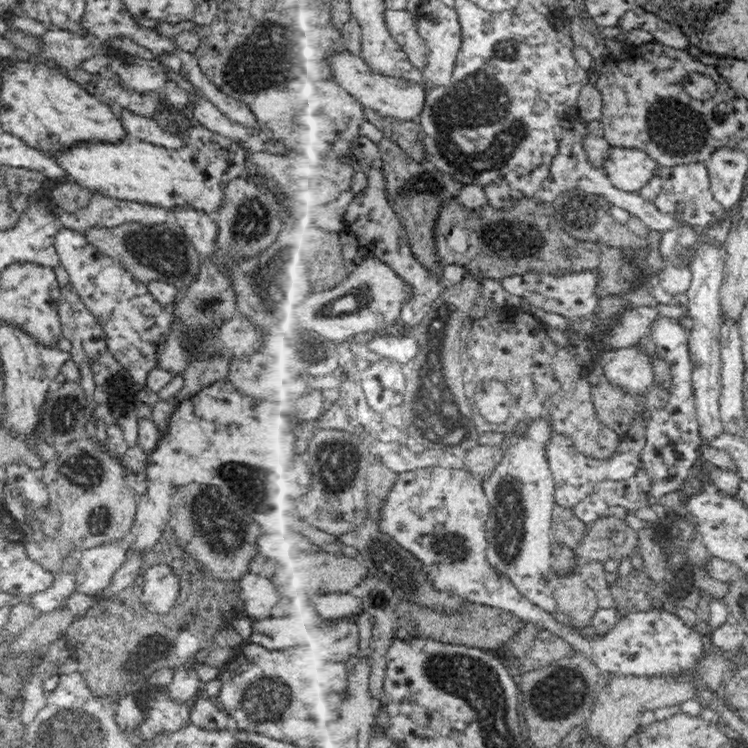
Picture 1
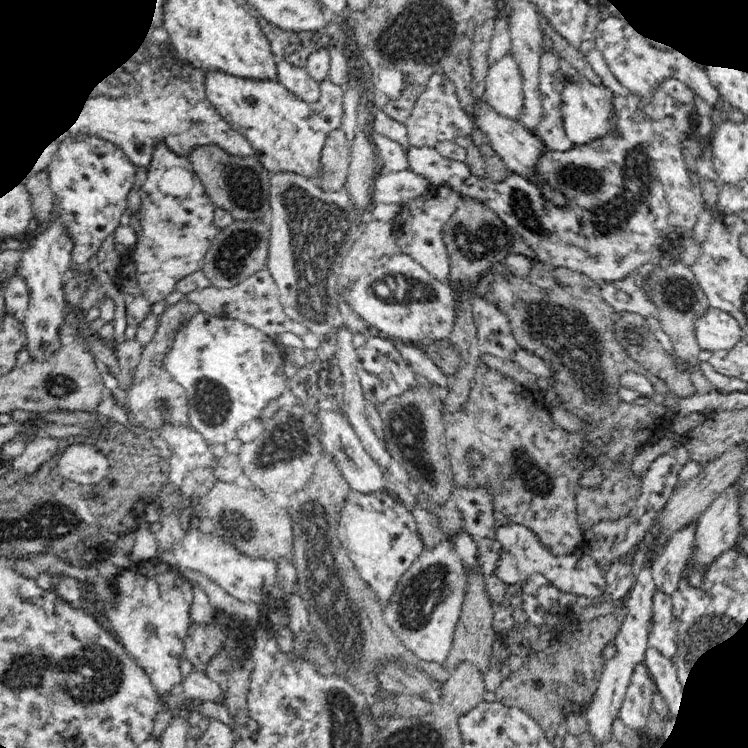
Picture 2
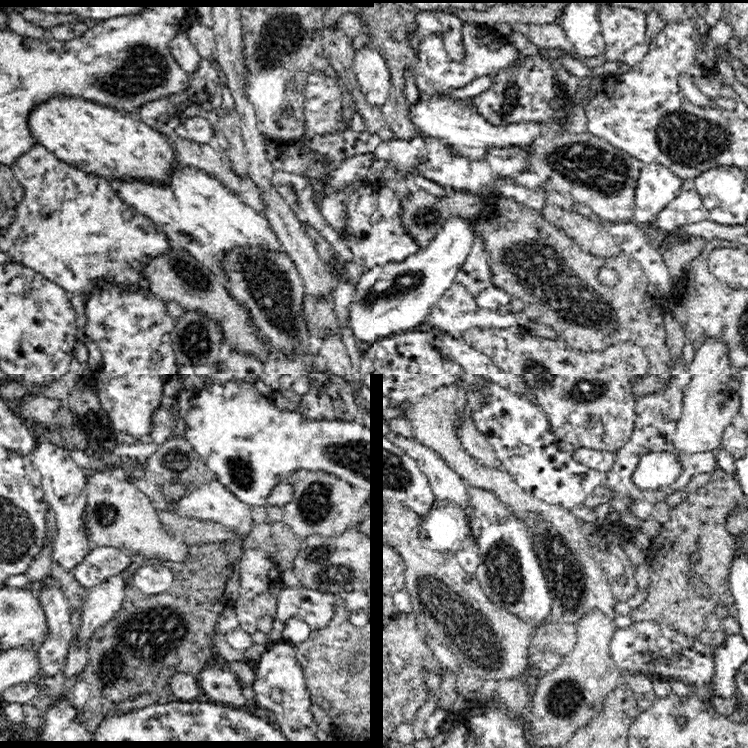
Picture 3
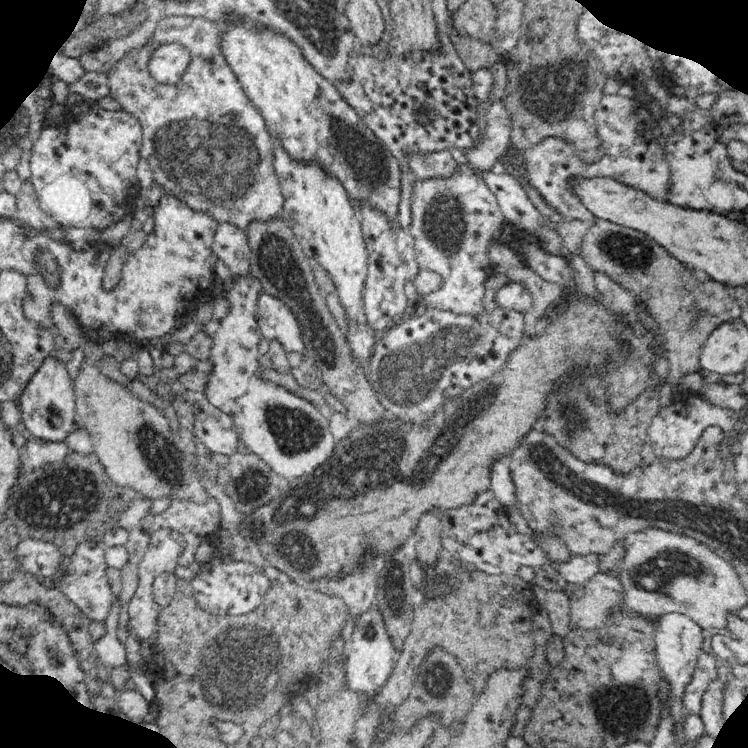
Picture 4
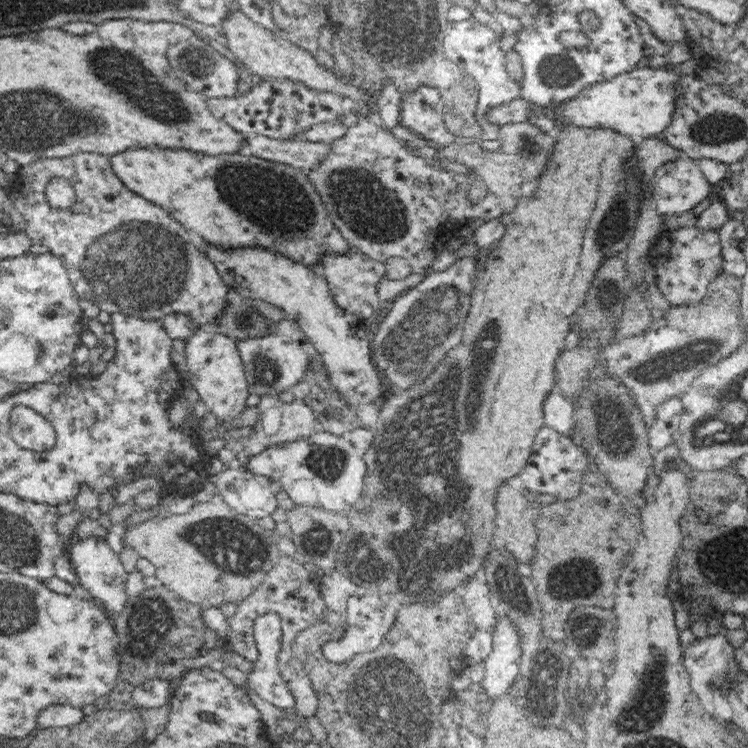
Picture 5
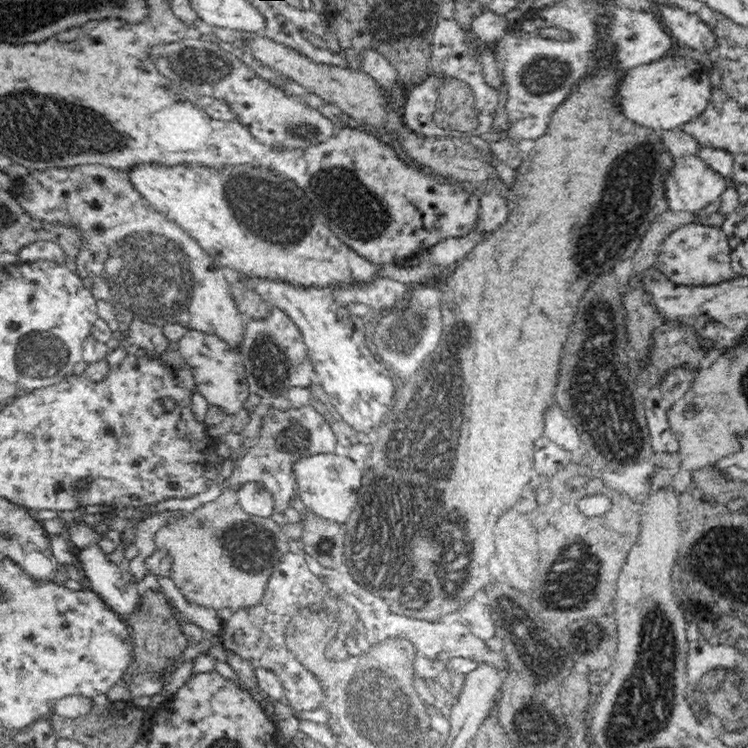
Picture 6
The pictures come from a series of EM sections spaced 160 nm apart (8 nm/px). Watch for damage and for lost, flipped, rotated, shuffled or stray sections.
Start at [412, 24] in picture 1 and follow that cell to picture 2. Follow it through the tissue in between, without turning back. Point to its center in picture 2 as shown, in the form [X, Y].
[527, 37]

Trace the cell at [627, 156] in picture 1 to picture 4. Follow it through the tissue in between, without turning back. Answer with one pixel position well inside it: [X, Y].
[730, 349]

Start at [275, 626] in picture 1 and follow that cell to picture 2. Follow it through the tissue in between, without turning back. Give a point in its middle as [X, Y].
[245, 578]

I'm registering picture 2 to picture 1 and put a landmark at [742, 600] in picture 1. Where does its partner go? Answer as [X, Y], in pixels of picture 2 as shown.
[601, 739]

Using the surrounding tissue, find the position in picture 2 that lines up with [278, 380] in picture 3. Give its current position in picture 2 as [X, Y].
[282, 332]

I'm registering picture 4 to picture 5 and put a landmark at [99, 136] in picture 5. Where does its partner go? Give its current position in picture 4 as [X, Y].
[241, 25]

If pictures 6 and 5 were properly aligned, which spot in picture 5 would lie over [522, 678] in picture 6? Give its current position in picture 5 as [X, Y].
[533, 675]

